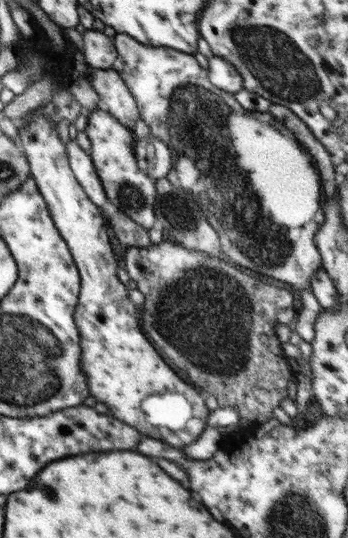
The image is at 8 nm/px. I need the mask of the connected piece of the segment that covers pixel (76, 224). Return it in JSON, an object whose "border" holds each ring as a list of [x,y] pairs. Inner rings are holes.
{"border":[[[32,114],[30,122],[24,128],[18,129],[18,139],[22,142],[22,151],[27,157],[31,177],[44,196],[51,218],[79,269],[81,288],[74,319],[80,334],[82,371],[88,377],[90,393],[92,397],[98,397],[98,401],[106,403],[116,419],[128,423],[130,427],[152,439],[162,439],[164,435],[162,431],[158,433],[156,427],[150,427],[146,415],[140,409],[140,403],[152,393],[182,393],[188,401],[192,401],[188,403],[190,419],[186,421],[182,431],[176,431],[176,435],[168,431],[164,441],[178,447],[190,445],[200,437],[207,426],[210,411],[206,407],[203,393],[198,393],[194,387],[184,383],[164,363],[156,349],[150,347],[150,341],[140,331],[136,316],[137,307],[128,298],[127,282],[116,272],[117,261],[106,232],[101,208],[90,201],[75,179],[67,151],[57,130],[57,125],[52,124],[50,118],[42,114]]]}

